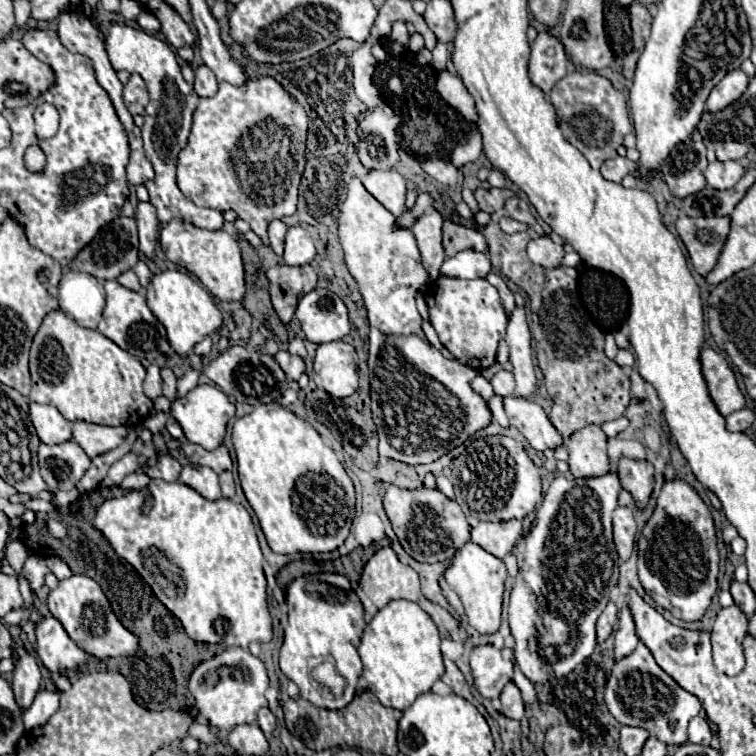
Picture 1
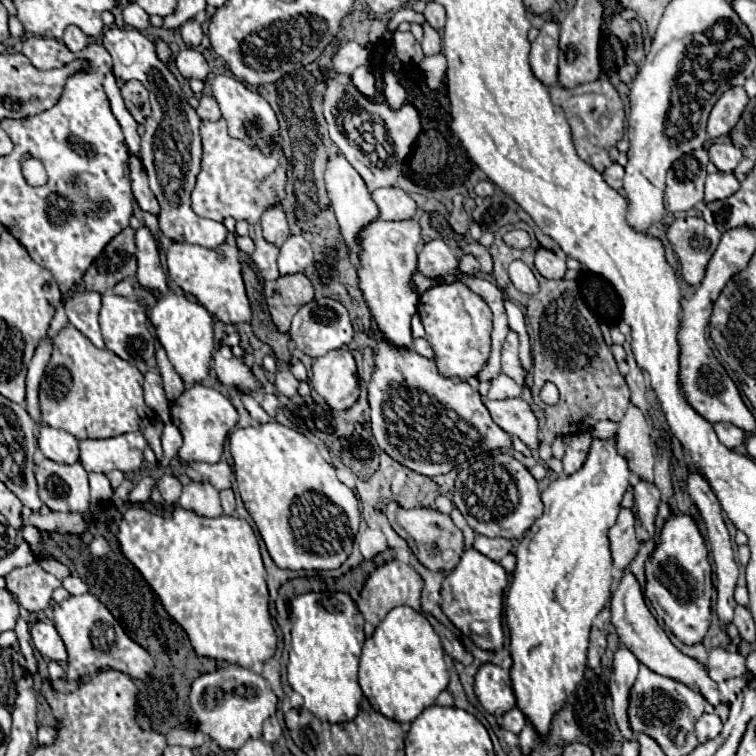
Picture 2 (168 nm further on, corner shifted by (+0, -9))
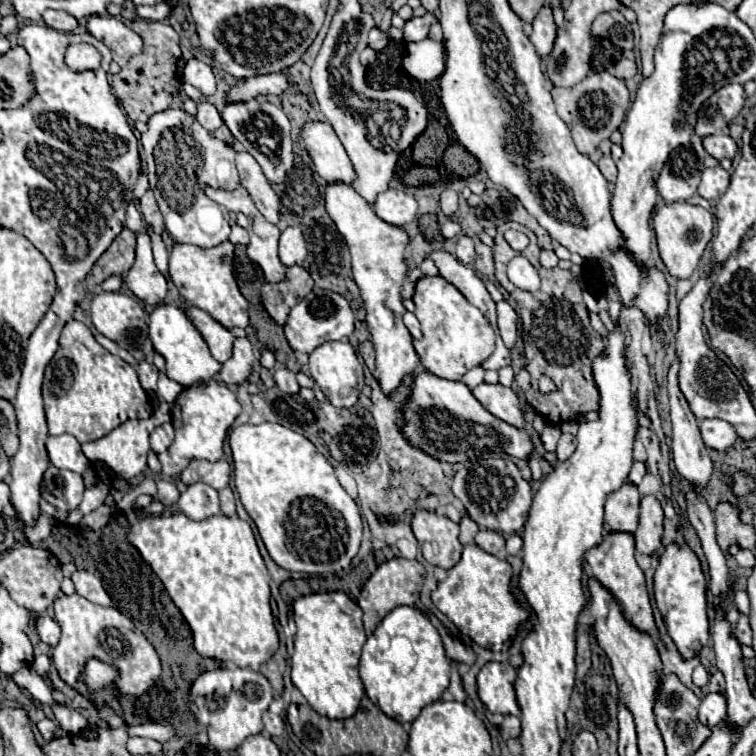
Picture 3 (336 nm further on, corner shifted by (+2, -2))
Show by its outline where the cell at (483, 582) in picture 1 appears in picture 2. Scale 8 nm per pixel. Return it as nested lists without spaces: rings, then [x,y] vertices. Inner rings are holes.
[[[470,548],[462,554],[460,564],[446,576],[448,584],[452,586],[454,598],[464,604],[464,610],[470,614],[474,628],[472,628],[472,640],[476,646],[484,650],[502,650],[504,646],[504,630],[502,630],[502,601],[505,589],[508,586],[506,570],[498,564],[480,554],[478,550]]]

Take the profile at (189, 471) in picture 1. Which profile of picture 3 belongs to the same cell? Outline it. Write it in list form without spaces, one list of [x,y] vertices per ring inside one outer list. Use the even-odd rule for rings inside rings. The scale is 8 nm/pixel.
[[[206,483],[188,485],[188,489],[184,493],[180,493],[178,507],[182,513],[186,513],[194,521],[202,521],[206,517],[218,515],[220,513],[218,491]]]

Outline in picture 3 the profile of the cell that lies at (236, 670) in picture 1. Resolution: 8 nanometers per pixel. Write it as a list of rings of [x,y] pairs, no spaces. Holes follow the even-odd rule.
[[[214,669],[204,671],[190,687],[190,709],[200,723],[208,727],[210,743],[216,749],[238,749],[242,741],[250,735],[262,731],[262,713],[272,703],[270,681],[252,669]]]

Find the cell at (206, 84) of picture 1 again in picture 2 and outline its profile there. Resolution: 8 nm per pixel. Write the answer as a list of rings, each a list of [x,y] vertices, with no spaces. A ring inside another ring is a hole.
[[[202,96],[200,98],[200,106],[198,106],[198,116],[202,120],[218,120],[220,118],[220,110],[218,110],[218,104],[212,96]]]

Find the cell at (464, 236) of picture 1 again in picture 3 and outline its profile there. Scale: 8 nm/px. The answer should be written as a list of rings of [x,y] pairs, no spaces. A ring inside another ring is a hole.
[[[476,239],[476,253],[478,253],[476,263],[474,263],[476,271],[480,271],[480,273],[482,273],[482,275],[486,275],[486,277],[494,275],[494,259],[492,259],[492,249],[490,249],[490,247],[486,247],[482,241],[478,241],[478,239]]]

